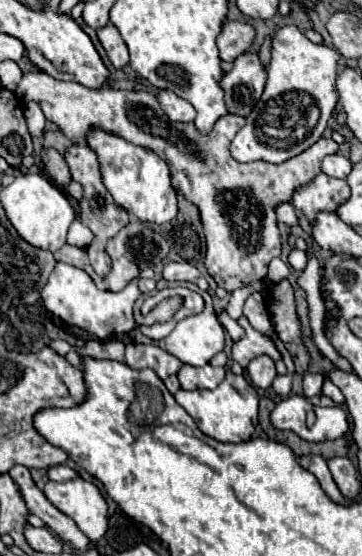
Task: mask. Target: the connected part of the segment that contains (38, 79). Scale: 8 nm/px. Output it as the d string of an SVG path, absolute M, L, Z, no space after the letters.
M42 71L24 73L16 95L22 101L38 103L46 119L56 123L76 143L86 141L88 127L100 127L160 155L170 167L174 189L200 209L206 233L204 263L212 279L228 293L268 275L270 261L282 253L282 237L276 221L278 203L290 203L294 191L320 173L322 159L338 153L338 143L334 139L320 139L282 165L266 161L240 163L230 155L232 137L244 127L244 117L240 115L220 117L208 135L202 135L194 123L172 125L170 137L170 119L160 109L154 93L118 91L112 87L96 91L80 83L56 81Z

